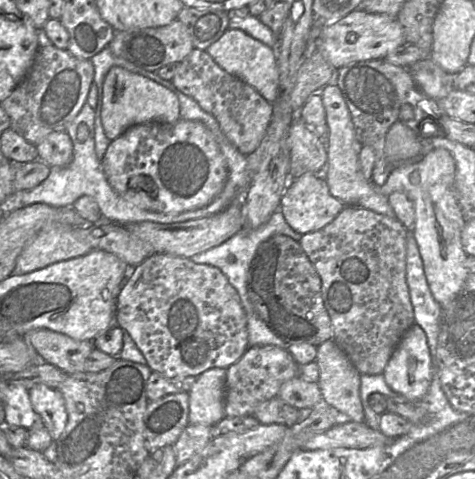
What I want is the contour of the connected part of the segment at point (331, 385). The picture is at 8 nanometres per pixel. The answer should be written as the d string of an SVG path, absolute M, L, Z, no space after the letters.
M329 339L317 347L315 359L319 367L318 386L323 402L339 411L343 419L364 422L365 414L360 399L360 373L334 339Z

